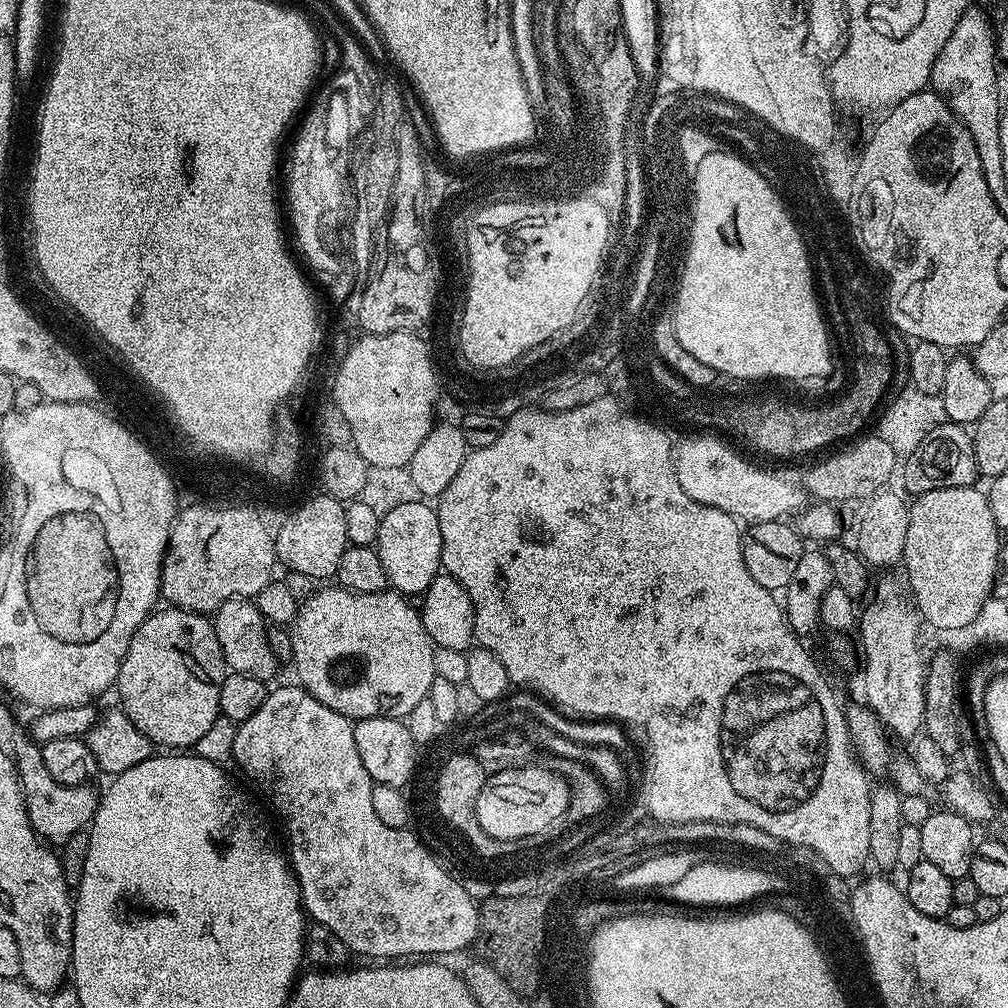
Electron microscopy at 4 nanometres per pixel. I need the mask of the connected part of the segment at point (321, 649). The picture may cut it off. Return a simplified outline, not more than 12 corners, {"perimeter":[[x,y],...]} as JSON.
{"perimeter":[[321,587],[290,625],[299,687],[407,718],[436,648],[395,590]]}

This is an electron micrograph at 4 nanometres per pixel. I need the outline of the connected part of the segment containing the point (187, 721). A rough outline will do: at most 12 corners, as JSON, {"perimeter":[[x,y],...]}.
{"perimeter":[[162,608],[114,688],[153,745],[188,750],[230,669],[207,615]]}

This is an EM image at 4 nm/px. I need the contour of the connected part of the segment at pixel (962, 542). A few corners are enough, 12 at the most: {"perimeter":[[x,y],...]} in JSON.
{"perimeter":[[929,487],[902,568],[919,614],[959,630],[992,596],[1002,531],[979,487]]}

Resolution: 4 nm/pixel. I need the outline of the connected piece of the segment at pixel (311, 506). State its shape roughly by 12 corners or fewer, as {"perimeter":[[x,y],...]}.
{"perimeter":[[329,494],[279,521],[289,572],[335,577],[345,505]]}

